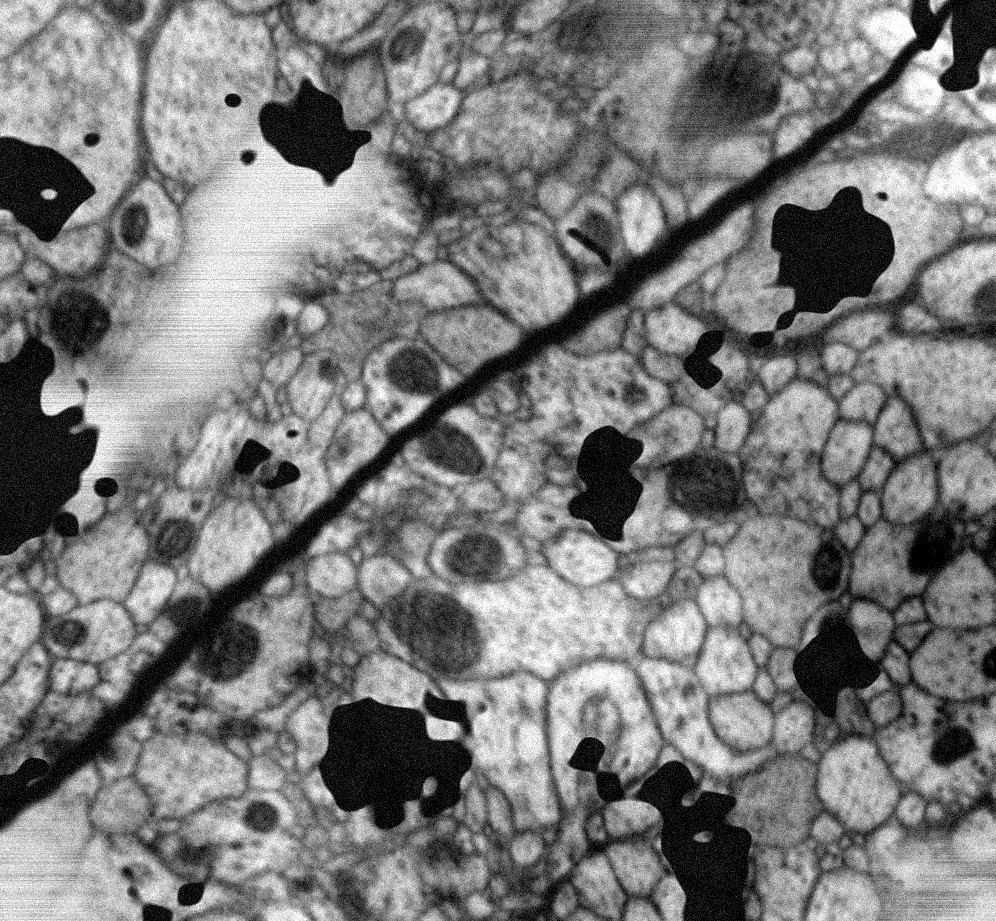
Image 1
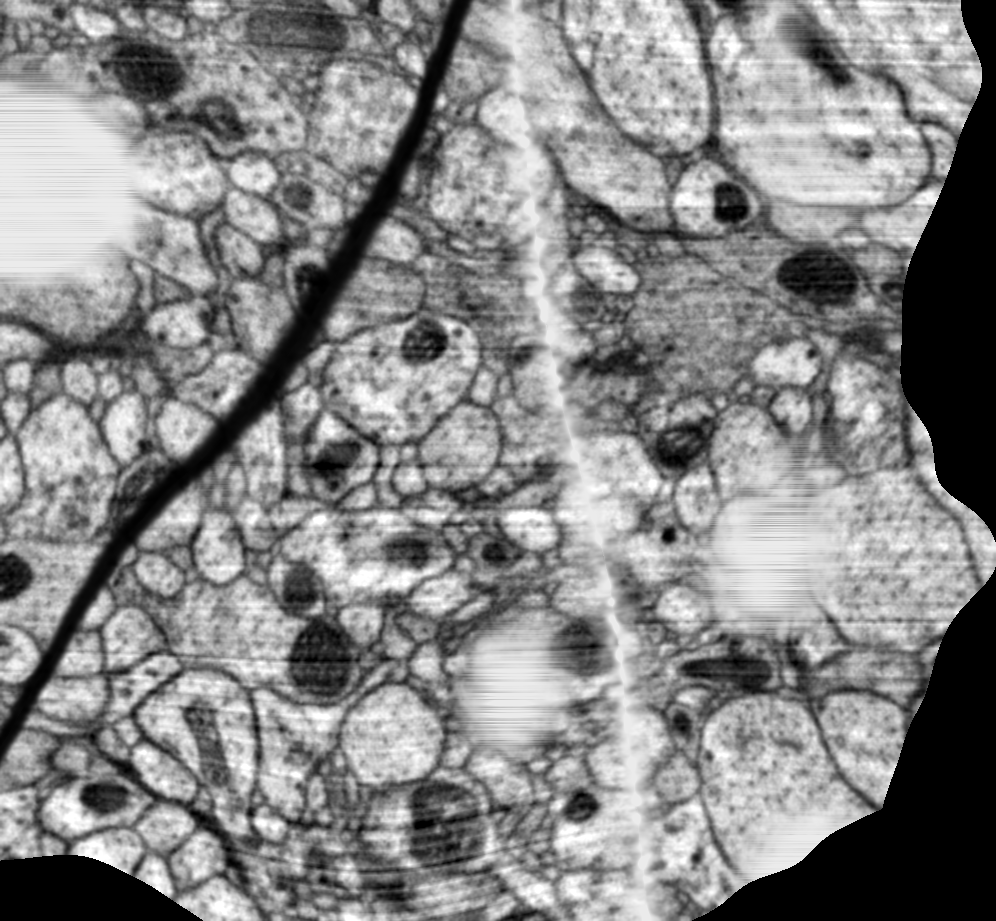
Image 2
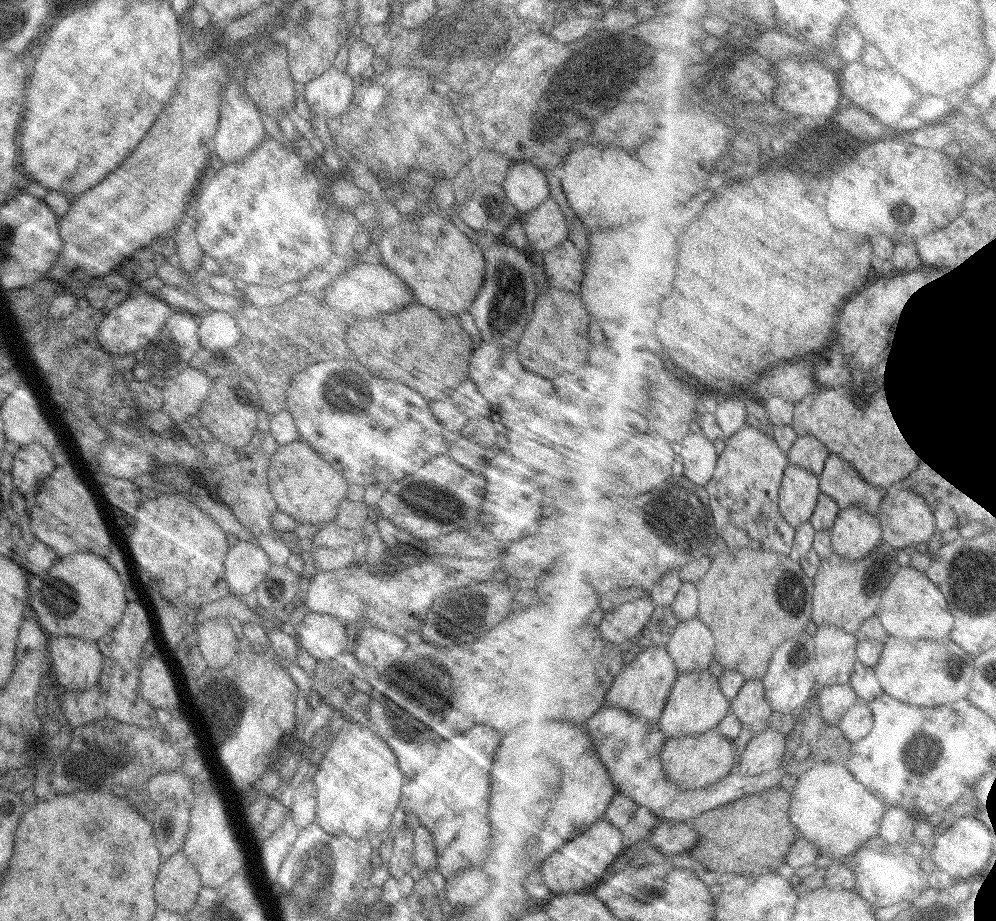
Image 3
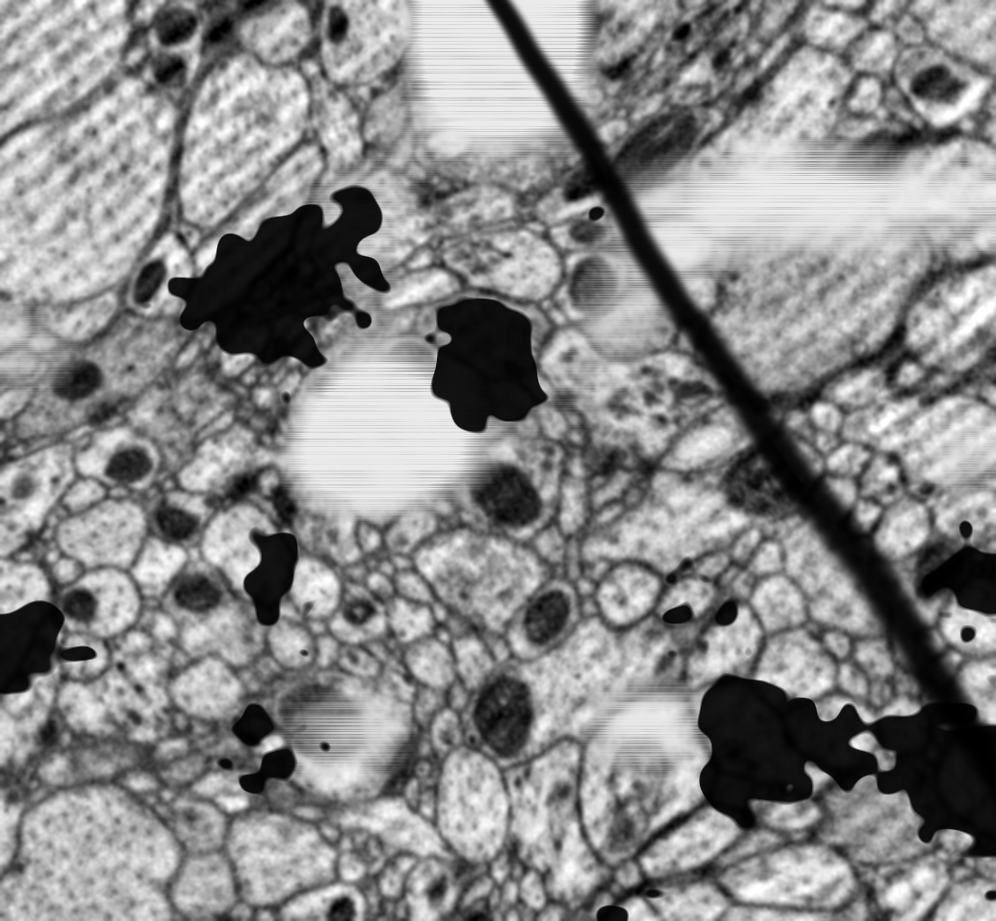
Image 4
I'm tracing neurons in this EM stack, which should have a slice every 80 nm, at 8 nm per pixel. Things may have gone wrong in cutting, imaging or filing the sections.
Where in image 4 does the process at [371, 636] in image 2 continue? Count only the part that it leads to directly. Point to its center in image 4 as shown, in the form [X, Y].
[474, 662]

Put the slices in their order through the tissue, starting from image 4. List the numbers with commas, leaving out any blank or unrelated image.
4, 1, 3, 2

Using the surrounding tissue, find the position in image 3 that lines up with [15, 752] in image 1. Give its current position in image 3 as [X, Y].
[31, 777]

